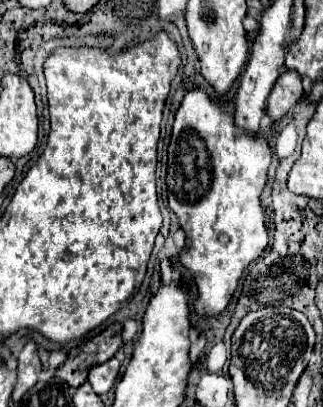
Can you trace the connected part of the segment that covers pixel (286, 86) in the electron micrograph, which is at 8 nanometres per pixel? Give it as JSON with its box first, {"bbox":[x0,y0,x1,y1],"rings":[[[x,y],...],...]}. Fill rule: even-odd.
{"bbox":[267,70,303,122],"rings":[[[285,70],[275,82],[267,100],[267,112],[271,114],[271,120],[275,122],[281,120],[301,96],[303,96],[301,76],[295,70]]]}

